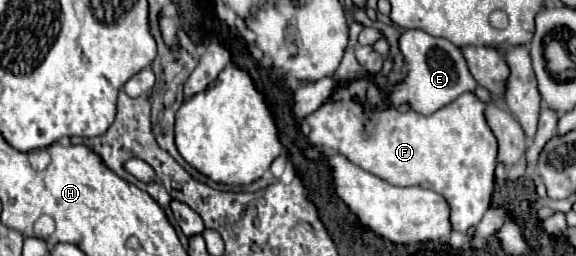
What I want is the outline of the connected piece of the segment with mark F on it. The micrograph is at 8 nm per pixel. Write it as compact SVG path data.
M390 71L386 87L380 87L374 81L374 75L366 75L362 79L342 81L334 87L332 95L302 121L302 131L308 143L332 149L336 153L342 153L348 161L354 165L382 177L384 181L398 185L398 187L424 187L430 191L436 191L446 199L450 205L450 223L454 231L466 233L468 229L476 227L490 207L490 197L494 191L494 167L496 167L496 137L492 129L486 123L484 109L486 103L480 101L474 93L464 93L460 99L450 103L448 107L440 109L434 115L420 115L416 111L400 113L396 107L392 107L392 91L394 87L404 81L402 71Z

